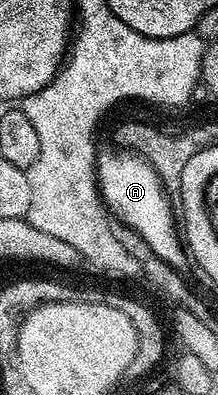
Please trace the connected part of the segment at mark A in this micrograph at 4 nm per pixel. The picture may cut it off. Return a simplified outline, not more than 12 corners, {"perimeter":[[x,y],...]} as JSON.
{"perimeter":[[136,152],[96,153],[112,215],[153,254],[184,269],[187,252],[161,179]]}

